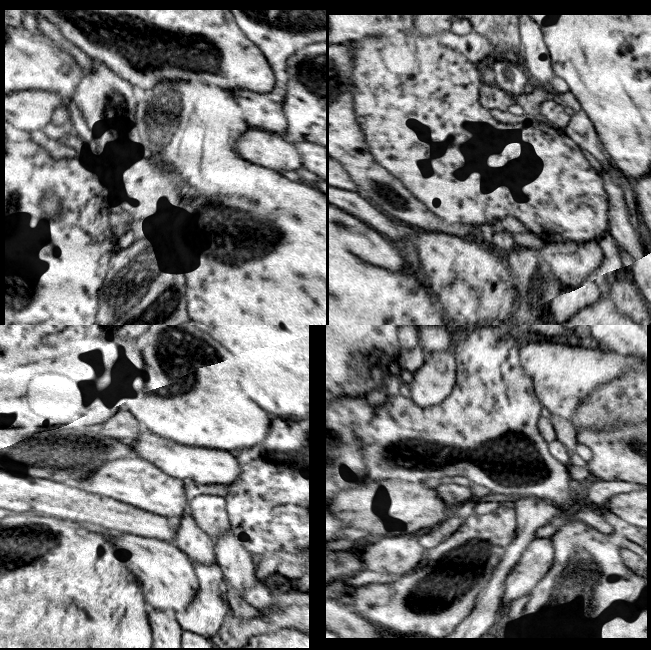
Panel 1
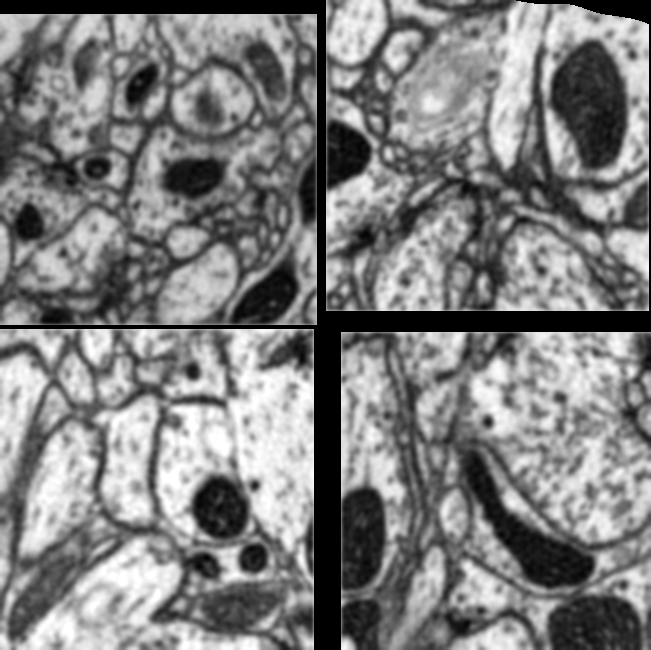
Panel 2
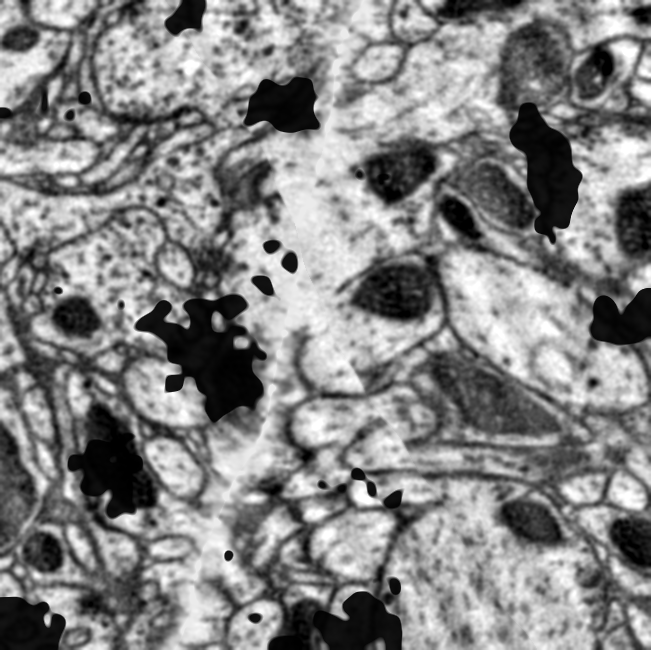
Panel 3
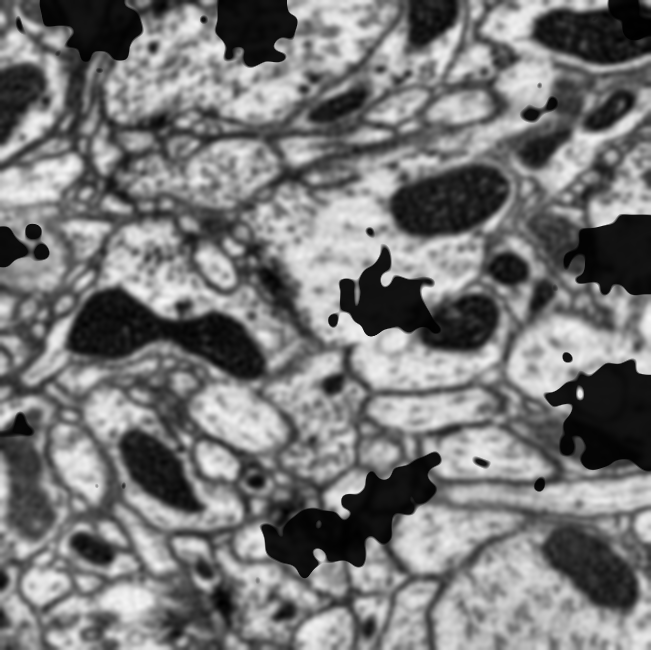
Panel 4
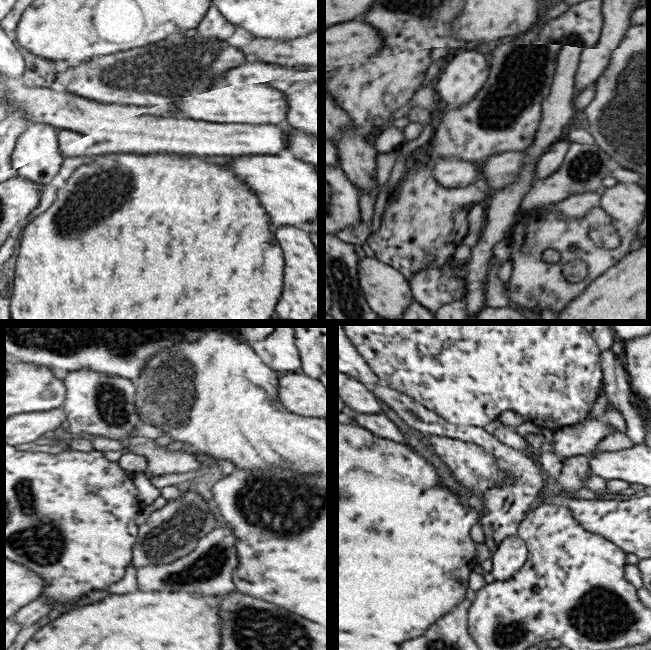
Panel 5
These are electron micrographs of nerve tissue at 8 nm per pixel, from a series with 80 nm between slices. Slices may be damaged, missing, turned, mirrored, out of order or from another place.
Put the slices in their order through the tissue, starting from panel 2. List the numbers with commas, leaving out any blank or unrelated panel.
2, 4, 1, 5, 3

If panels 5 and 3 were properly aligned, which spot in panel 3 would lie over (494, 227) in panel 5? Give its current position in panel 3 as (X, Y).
(134, 601)

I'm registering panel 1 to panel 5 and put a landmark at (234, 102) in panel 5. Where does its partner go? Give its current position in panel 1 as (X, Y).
(158, 492)

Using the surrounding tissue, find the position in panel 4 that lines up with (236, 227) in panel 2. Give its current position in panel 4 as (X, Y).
(179, 409)

